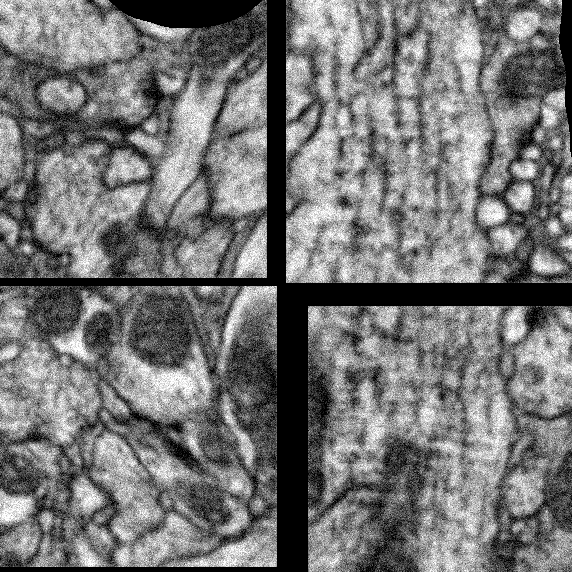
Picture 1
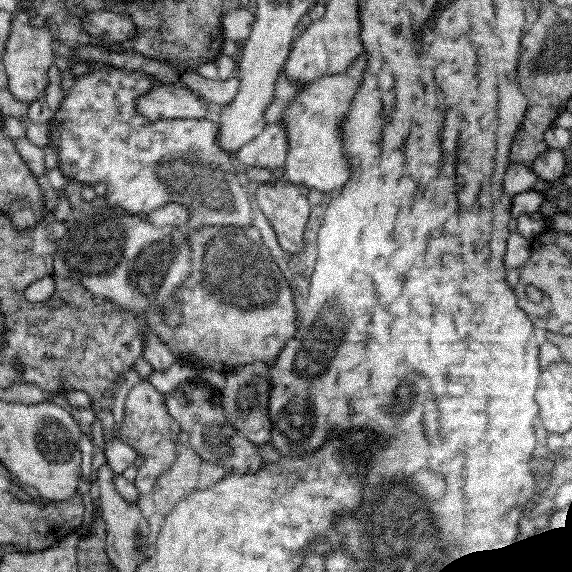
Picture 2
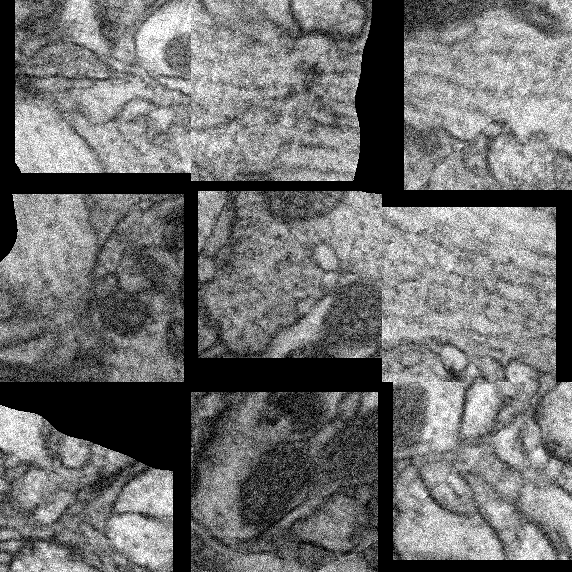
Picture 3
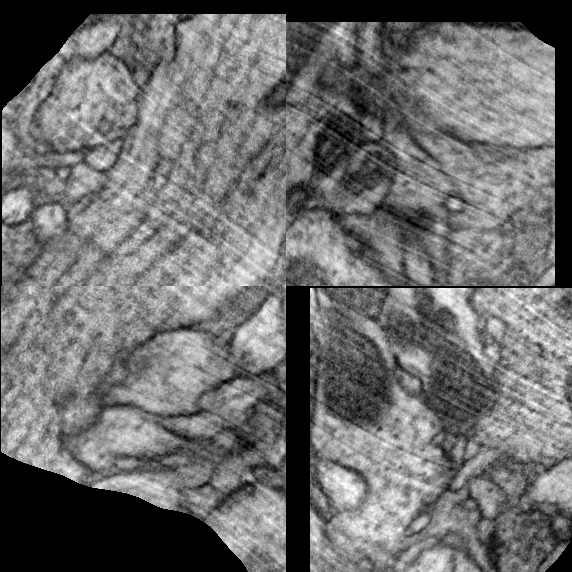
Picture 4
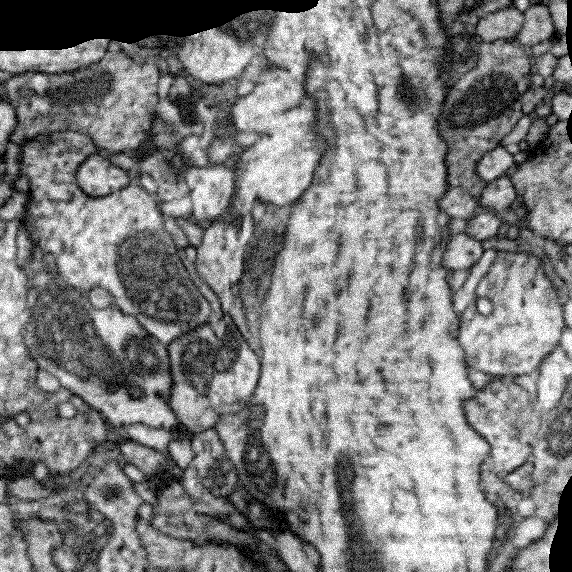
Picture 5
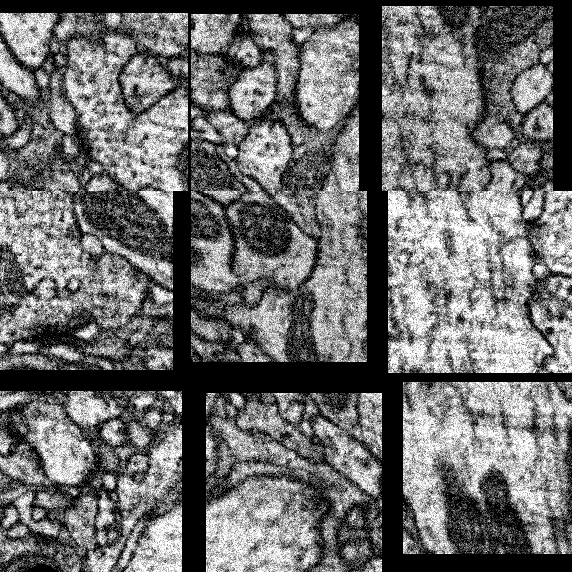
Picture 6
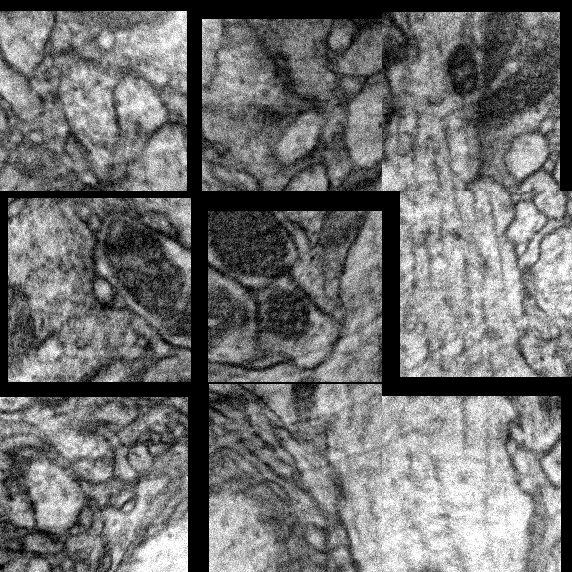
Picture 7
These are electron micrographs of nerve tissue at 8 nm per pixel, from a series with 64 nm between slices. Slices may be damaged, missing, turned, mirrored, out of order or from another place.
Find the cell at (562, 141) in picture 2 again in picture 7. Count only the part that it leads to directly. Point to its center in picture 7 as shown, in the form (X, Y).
(529, 151)

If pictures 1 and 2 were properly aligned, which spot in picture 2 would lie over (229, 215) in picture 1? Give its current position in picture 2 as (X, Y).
(301, 187)

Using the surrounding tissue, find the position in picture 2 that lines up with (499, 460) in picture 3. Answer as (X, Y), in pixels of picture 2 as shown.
(238, 98)

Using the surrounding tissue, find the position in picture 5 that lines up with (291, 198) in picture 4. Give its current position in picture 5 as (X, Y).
(263, 406)

